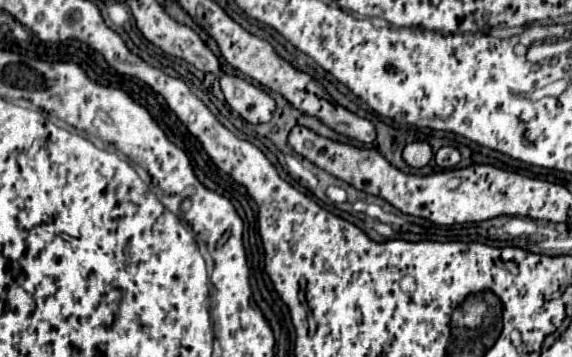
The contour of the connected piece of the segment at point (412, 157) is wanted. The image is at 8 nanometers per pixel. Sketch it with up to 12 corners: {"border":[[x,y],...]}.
{"border":[[414,141],[404,147],[404,161],[410,167],[424,167],[432,157],[426,141]]}

